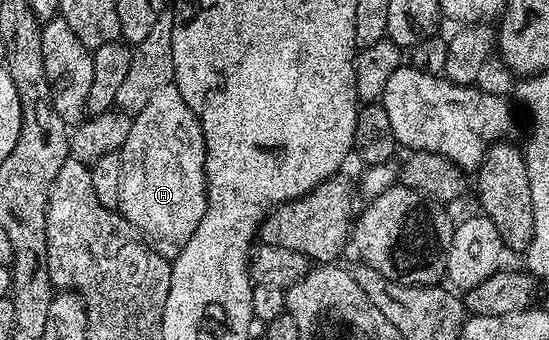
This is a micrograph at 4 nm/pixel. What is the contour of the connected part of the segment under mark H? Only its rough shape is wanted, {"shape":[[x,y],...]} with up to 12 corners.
{"shape":[[173,84],[132,118],[123,214],[177,258],[208,203],[200,121]]}

